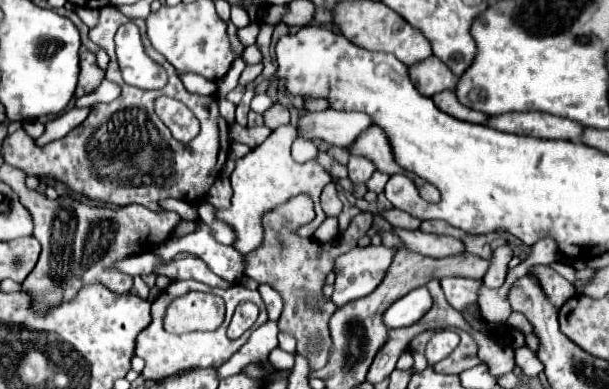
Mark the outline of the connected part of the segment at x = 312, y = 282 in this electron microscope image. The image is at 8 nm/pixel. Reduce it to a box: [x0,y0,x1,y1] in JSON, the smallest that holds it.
[244,197,372,371]

